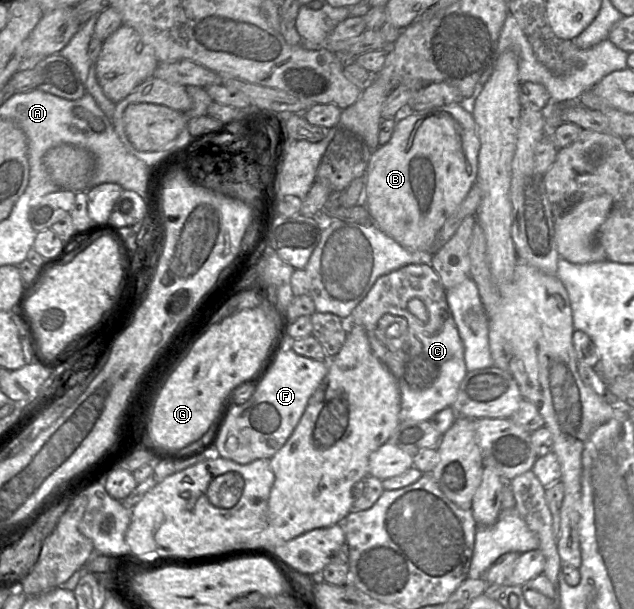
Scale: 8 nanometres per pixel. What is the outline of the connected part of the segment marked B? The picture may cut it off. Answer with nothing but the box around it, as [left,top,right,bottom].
[364,104,480,251]

